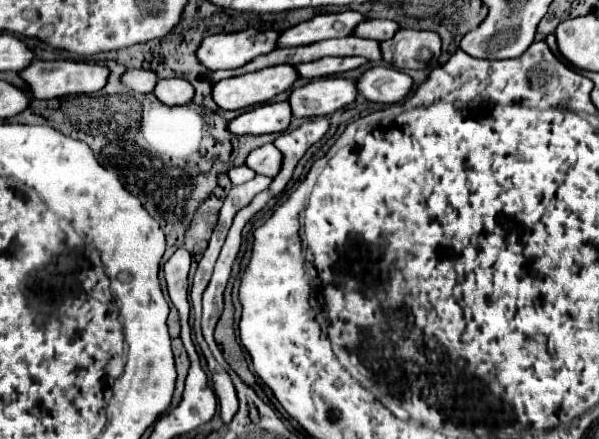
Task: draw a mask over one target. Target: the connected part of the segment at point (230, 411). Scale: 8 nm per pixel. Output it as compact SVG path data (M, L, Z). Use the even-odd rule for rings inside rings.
M229 379L221 381L219 411L221 411L223 423L229 423L233 419L233 415L237 413L237 393L235 393L235 387L233 387L233 383Z

